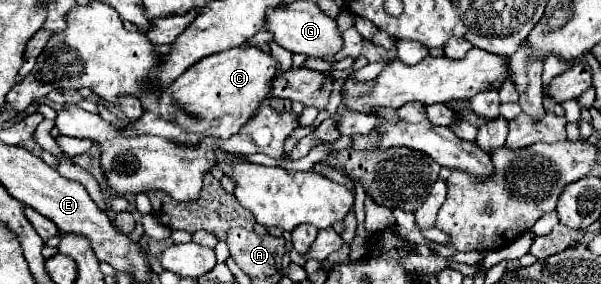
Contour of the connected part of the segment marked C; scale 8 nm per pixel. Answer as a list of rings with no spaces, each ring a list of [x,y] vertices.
[[[235,47],[197,61],[169,85],[169,91],[161,95],[161,101],[169,103],[175,99],[185,111],[197,117],[213,119],[213,127],[207,131],[207,135],[229,139],[257,115],[263,101],[269,97],[277,75],[279,61],[271,53],[259,47]]]

